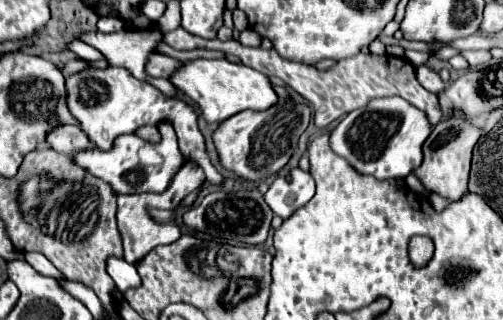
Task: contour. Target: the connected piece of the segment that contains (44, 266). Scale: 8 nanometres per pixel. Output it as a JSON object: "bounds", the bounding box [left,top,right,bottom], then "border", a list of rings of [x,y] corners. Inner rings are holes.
{"bounds":[25,252,61,278],"border":[[[27,252],[25,254],[25,260],[39,272],[39,274],[47,274],[47,276],[53,276],[53,278],[59,278],[61,274],[51,266],[51,262],[47,258],[43,258],[39,252]]]}

